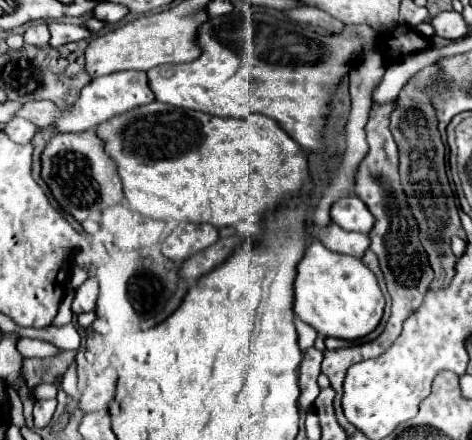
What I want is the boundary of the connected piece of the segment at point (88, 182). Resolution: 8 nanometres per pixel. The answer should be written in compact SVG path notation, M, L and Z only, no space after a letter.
M95 129L85 133L57 133L51 137L43 155L43 179L49 185L53 197L69 211L79 223L85 219L99 221L101 213L117 203L123 203L123 185L117 173L115 161L105 153L103 139L97 137Z

